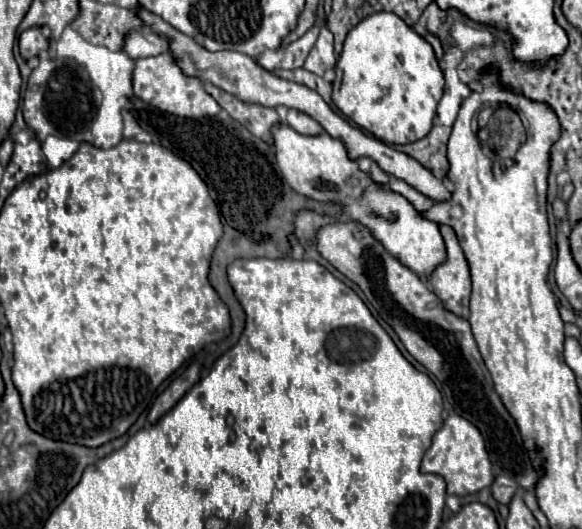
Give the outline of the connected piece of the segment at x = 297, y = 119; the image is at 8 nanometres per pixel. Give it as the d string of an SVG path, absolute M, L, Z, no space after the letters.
M291 109L287 113L287 125L293 127L301 135L319 135L319 133L323 133L323 127L313 117L309 117L307 113L301 113L297 109Z

